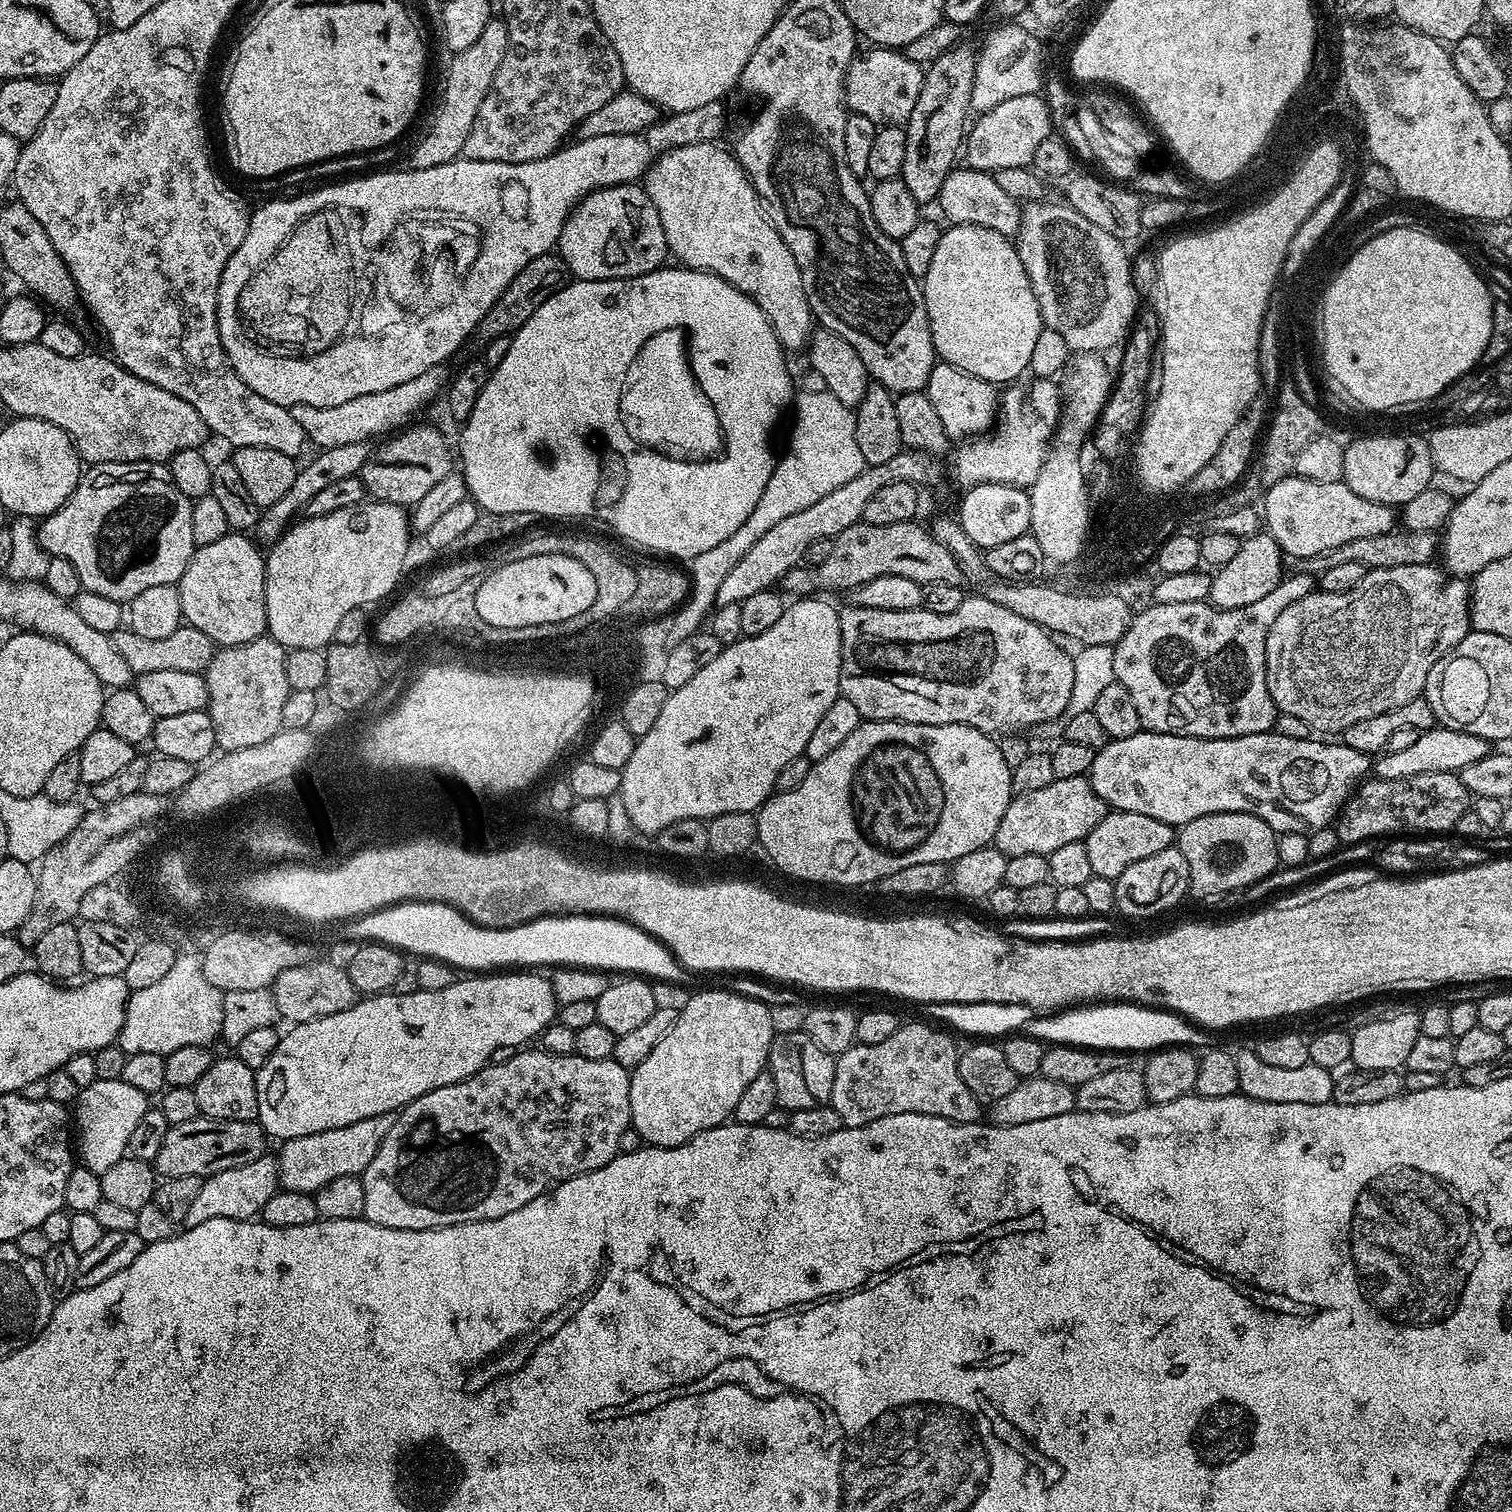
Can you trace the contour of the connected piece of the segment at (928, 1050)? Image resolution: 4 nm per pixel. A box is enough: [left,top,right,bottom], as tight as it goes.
[830,1023,981,1128]

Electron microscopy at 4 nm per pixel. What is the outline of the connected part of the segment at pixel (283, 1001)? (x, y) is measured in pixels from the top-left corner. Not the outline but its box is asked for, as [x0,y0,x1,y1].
[270,959,358,1025]

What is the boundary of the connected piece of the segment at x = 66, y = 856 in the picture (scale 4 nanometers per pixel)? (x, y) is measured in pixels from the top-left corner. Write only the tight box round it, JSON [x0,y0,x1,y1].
[18,791,170,948]

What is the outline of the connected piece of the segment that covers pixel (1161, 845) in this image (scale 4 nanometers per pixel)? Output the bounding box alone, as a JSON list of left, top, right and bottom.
[1083,810,1177,880]

